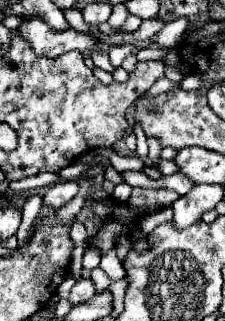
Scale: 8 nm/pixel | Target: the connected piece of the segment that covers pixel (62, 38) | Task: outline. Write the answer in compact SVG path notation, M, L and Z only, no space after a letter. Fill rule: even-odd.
M26 16L24 22L18 26L18 34L32 46L36 56L58 58L60 54L70 50L78 50L82 54L86 54L86 50L96 50L96 42L86 34L80 34L74 28L56 32L40 16Z

